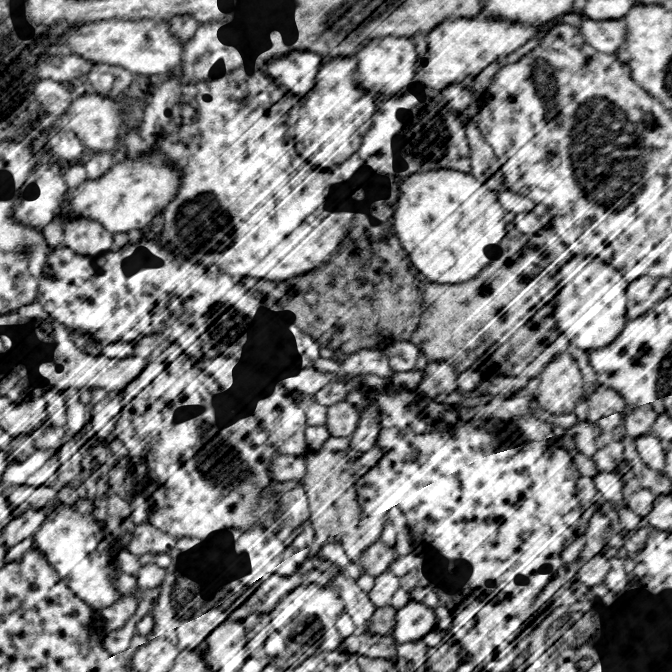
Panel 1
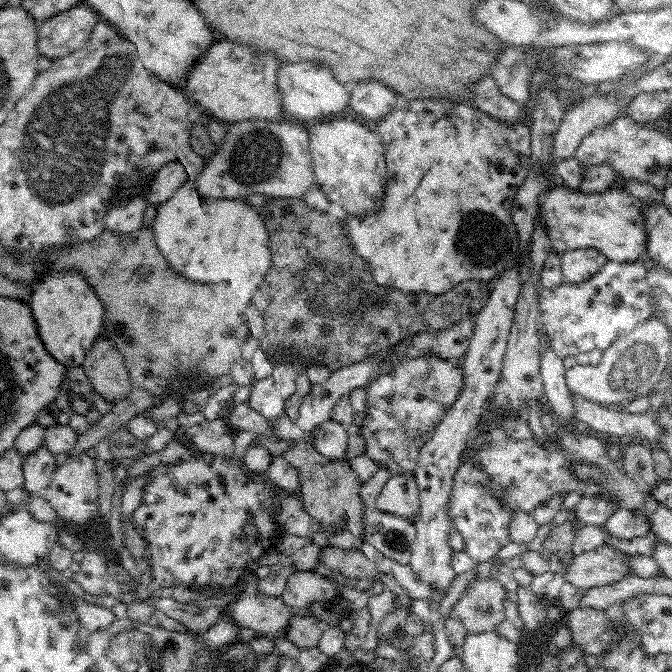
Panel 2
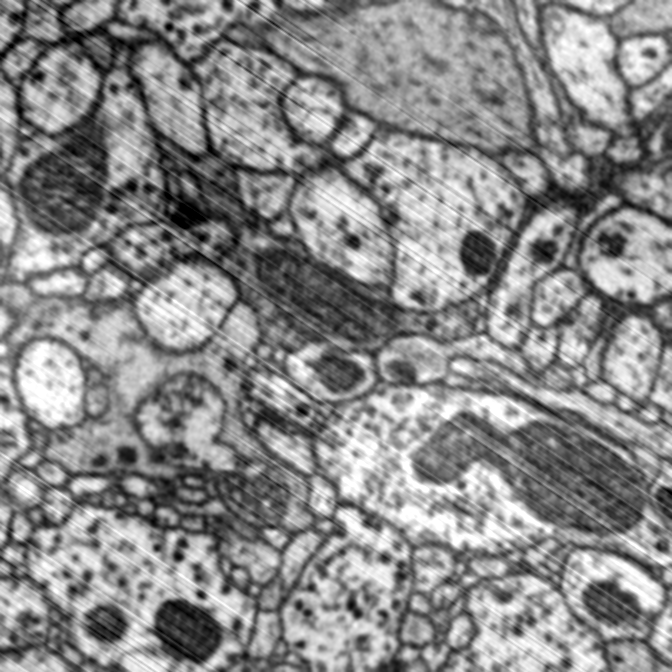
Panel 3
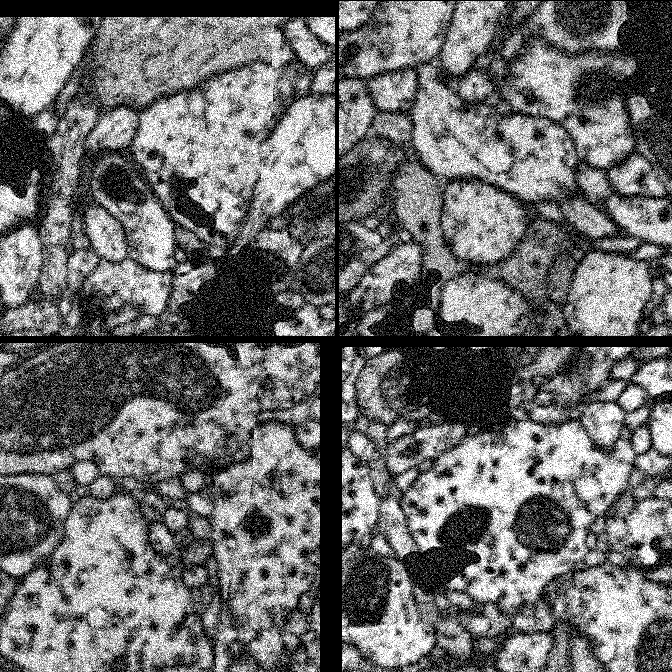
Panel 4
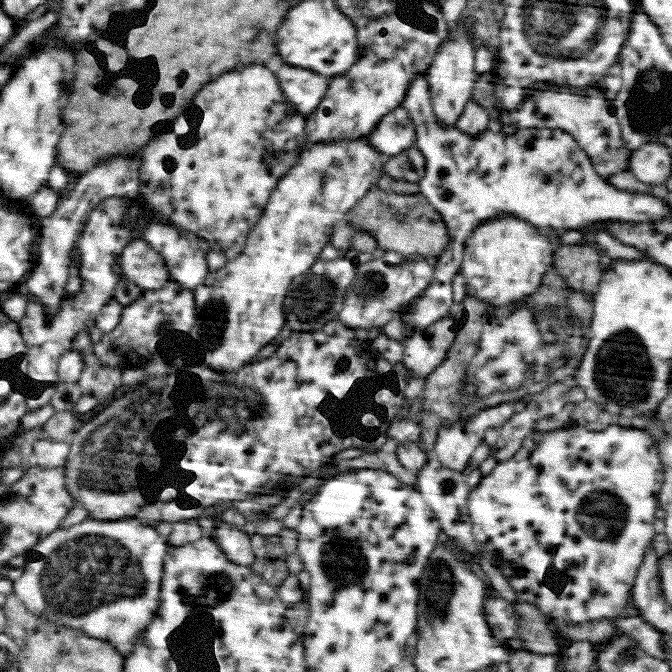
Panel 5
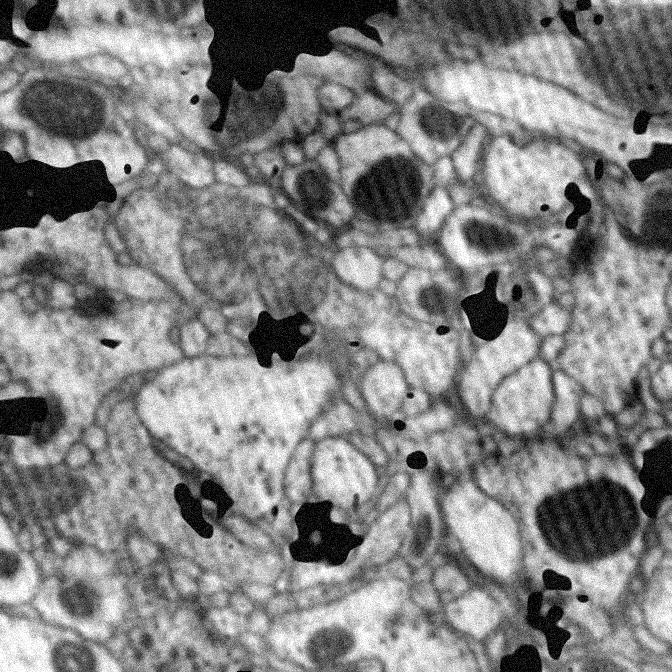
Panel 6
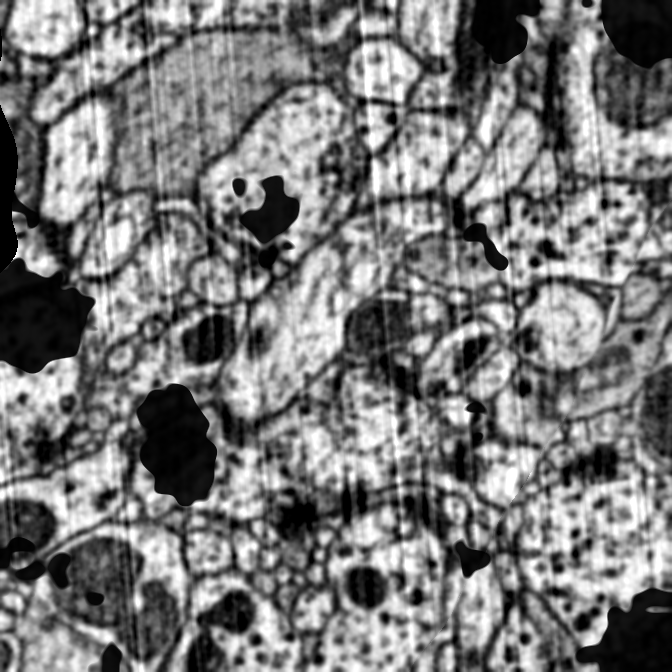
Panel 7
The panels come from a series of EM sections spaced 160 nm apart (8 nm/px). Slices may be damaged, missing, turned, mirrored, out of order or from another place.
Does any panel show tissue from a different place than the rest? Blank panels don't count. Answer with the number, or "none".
6

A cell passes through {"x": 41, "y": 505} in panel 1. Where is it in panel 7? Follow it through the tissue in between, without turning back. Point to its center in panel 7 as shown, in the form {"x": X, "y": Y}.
{"x": 124, "y": 585}

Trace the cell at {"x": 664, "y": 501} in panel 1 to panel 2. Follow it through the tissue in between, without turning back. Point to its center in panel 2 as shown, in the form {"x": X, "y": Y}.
{"x": 14, "y": 540}

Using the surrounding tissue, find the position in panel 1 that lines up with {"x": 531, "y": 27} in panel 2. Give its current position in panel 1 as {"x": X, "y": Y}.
{"x": 145, "y": 9}

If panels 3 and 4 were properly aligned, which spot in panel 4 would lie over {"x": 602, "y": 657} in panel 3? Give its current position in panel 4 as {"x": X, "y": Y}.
{"x": 20, "y": 575}

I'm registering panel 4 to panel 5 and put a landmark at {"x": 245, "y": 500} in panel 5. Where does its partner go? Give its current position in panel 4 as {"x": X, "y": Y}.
{"x": 167, "y": 476}

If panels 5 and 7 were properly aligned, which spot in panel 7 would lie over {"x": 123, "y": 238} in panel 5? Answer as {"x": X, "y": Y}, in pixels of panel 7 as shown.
{"x": 179, "y": 246}

